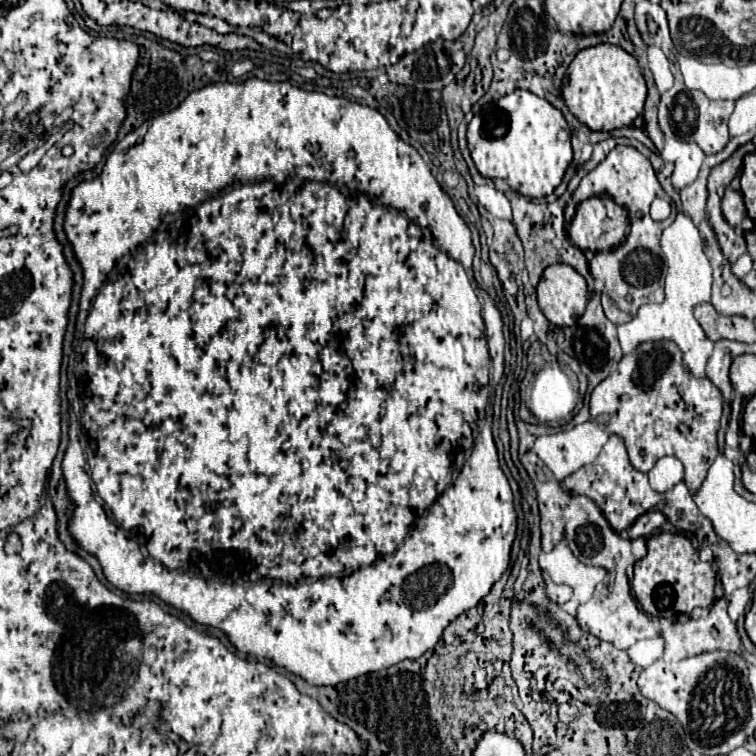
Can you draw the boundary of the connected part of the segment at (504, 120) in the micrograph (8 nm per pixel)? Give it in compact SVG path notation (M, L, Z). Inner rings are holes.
M514 90L512 94L502 96L498 102L488 104L478 114L474 114L472 122L468 124L468 150L484 178L502 178L518 194L526 198L542 198L554 192L554 188L562 182L568 164L572 162L570 126L566 124L560 110L556 110L548 100L538 98L528 90Z

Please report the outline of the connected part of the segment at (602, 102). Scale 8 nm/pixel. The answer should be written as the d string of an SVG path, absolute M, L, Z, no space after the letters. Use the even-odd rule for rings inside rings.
M598 44L576 54L568 68L568 82L562 86L562 98L568 110L590 130L616 130L630 126L644 108L646 82L638 60L612 44Z

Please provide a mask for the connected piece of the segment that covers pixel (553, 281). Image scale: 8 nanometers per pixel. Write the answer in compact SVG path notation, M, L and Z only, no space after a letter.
M568 264L548 266L536 292L542 314L558 328L574 326L586 310L586 280Z

